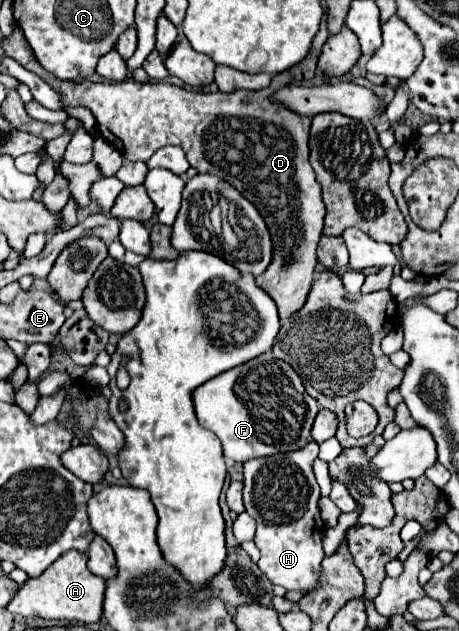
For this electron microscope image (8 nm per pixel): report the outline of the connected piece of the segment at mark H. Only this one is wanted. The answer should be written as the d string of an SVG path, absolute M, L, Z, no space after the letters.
M312 440L304 450L292 454L276 454L244 462L244 506L258 524L254 542L262 554L258 568L272 584L304 594L318 588L324 560L322 536L326 526L320 518L320 488L312 472L316 456L318 444Z

